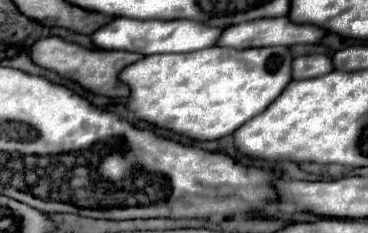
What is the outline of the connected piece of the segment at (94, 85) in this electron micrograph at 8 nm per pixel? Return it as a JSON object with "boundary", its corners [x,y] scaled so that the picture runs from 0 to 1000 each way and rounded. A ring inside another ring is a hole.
{"boundary":[[[114,163],[87,189],[82,249],[98,283],[141,300],[174,335],[190,335],[196,352],[212,352],[223,378],[245,386],[250,403],[293,412],[293,421],[332,421],[348,412],[348,369],[321,343],[326,300],[380,258],[380,232],[364,223],[310,223],[310,215],[239,215],[212,189],[174,180],[168,163]]]}

